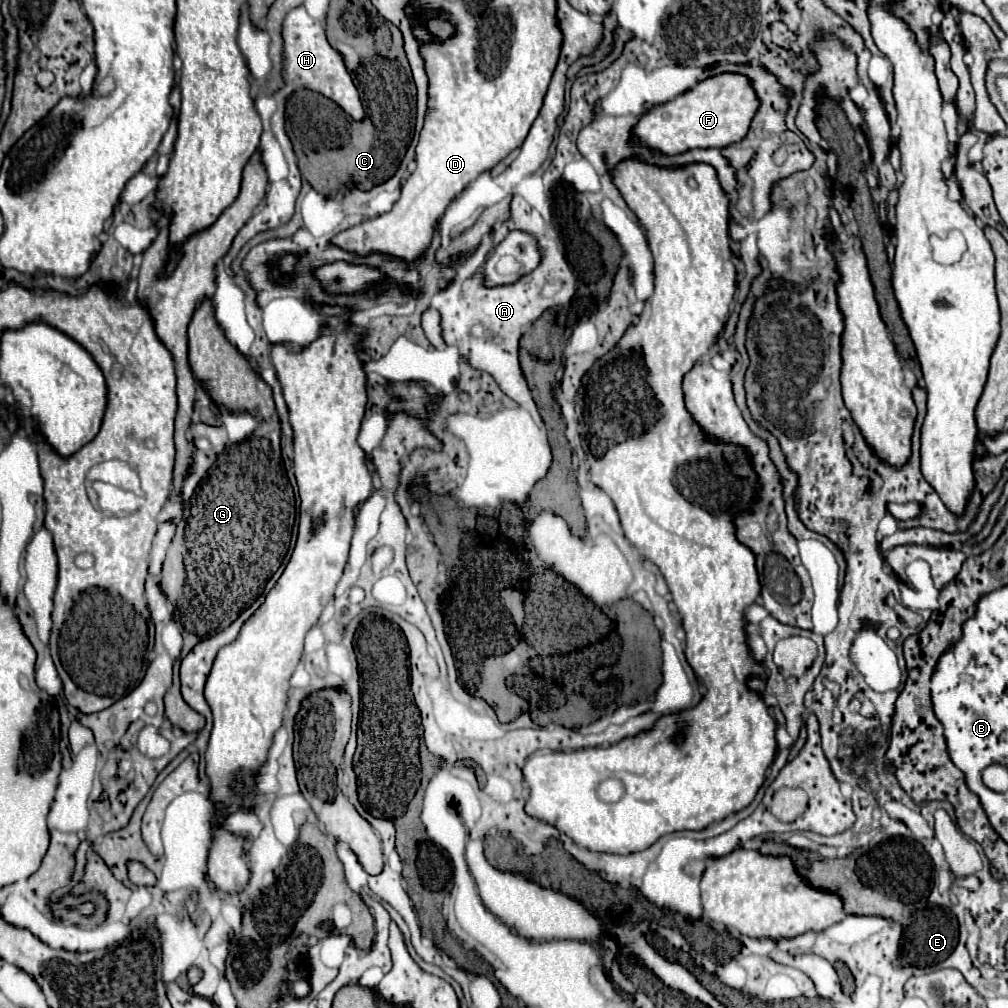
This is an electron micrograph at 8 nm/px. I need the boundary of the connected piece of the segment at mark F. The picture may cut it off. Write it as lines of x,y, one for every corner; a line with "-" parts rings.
720,73
642,115
632,131
632,137
636,143
664,151
666,155
684,153
694,147
726,147
746,137
756,109
760,109
760,101
756,101
752,81
748,81
742,73

